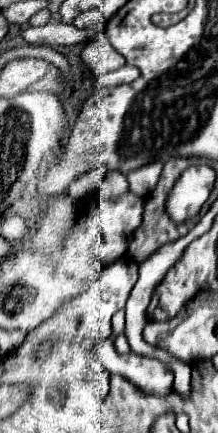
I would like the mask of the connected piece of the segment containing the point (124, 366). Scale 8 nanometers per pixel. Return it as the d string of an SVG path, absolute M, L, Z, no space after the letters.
M104 339L98 345L98 361L110 371L118 373L126 381L130 381L144 395L166 397L172 391L174 373L160 359L138 357L138 353L130 351L126 355L118 355L114 351L112 339Z

